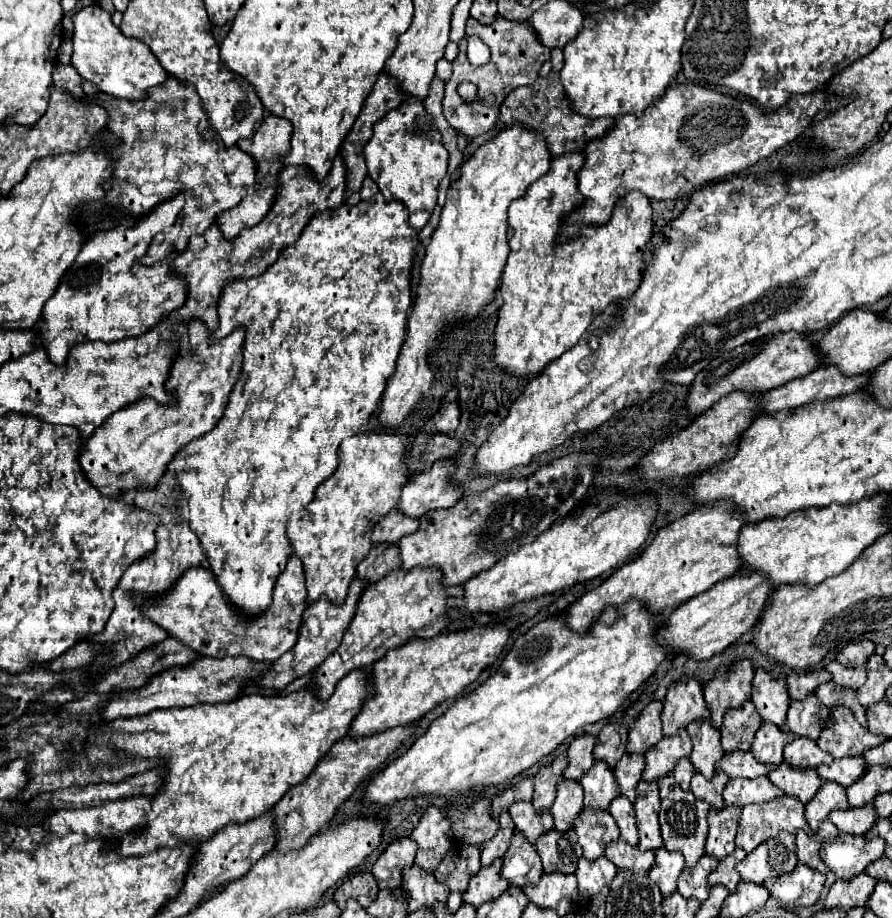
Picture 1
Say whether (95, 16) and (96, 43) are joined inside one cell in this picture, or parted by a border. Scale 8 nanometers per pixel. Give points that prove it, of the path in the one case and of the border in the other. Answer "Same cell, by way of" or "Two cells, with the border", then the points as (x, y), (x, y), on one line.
Same cell, by way of (101, 30)

